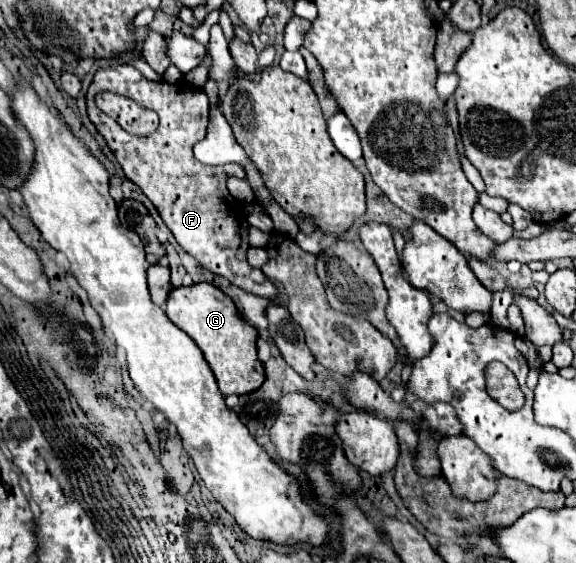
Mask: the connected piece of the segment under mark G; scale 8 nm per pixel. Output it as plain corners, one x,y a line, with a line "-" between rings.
198,283
190,287
172,289
164,305
164,311
168,319
176,323
176,327
180,327
184,333
188,333
194,339
194,343
200,347
204,359
208,361
218,381
218,389
224,397
246,395
264,383
264,369
256,357
258,333
252,325
248,325
240,317
230,297
226,297
218,287
208,283

